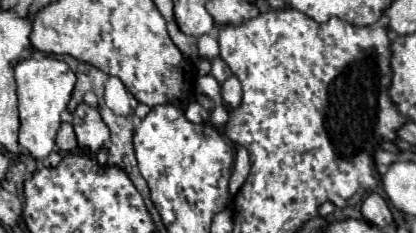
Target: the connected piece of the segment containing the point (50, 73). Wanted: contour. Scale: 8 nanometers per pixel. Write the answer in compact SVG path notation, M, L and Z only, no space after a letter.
M34 51L28 60L16 64L16 84L18 84L18 110L20 110L18 144L34 160L44 160L56 148L60 114L68 106L68 100L76 84L76 74L68 68L66 62Z

